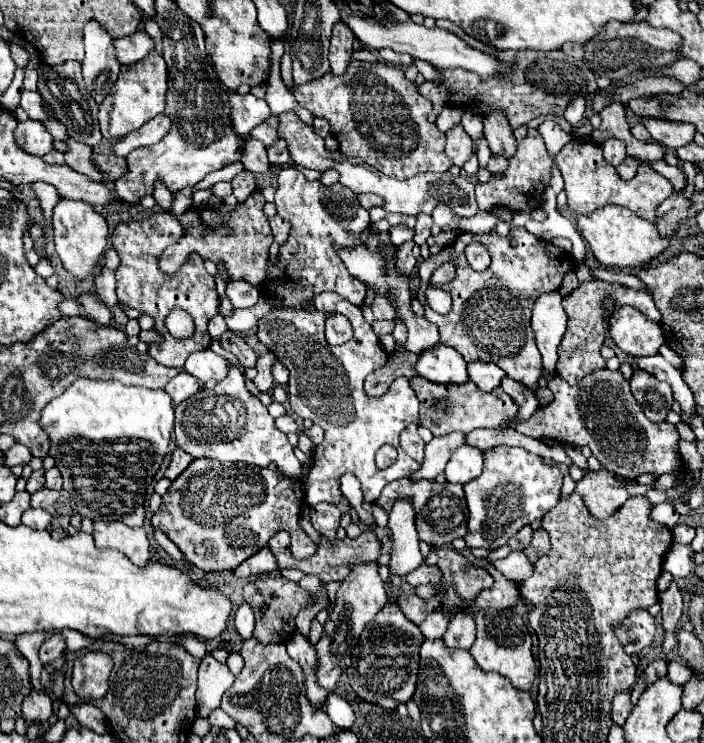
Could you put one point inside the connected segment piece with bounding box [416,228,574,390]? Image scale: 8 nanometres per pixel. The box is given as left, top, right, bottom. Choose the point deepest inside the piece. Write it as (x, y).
(490, 320)

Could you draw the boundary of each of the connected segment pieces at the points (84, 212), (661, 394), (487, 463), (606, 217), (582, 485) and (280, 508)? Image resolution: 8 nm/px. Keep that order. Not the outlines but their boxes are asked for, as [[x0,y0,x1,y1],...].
[[52,200,108,280],[630,370,674,422],[464,446,562,550],[578,206,670,268],[574,470,628,520],[152,458,316,572]]

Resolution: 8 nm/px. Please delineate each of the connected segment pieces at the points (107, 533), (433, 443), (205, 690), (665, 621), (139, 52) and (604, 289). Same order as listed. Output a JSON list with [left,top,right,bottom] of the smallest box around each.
[[92,522,152,566],[412,432,466,480],[196,652,234,718],[660,582,684,634],[114,30,154,64],[556,280,660,386]]

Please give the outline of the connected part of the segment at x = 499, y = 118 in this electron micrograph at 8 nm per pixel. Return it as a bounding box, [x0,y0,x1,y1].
[484,112,516,158]

